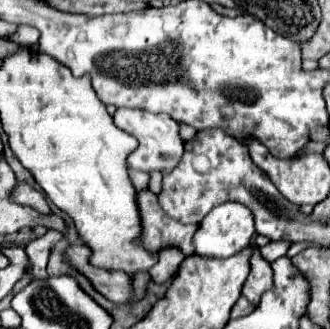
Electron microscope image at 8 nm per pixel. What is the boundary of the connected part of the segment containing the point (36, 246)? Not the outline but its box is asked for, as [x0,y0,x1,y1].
[26,230,62,280]

